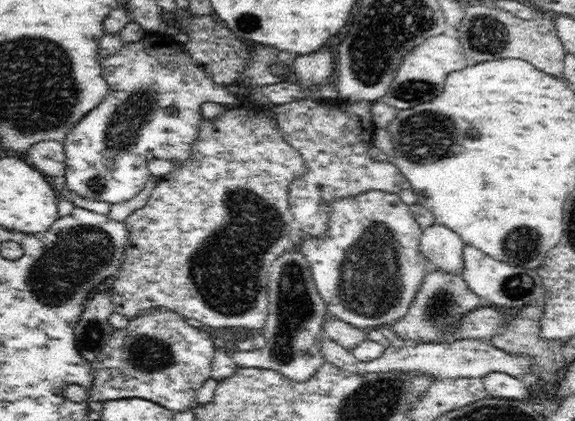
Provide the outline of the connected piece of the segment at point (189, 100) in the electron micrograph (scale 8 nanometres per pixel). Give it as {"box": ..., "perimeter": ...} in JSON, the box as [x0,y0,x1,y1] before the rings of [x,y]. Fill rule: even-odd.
{"box":[62,32,243,204],"perimeter":[[[145,32],[144,36],[136,42],[126,43],[120,48],[120,50],[106,56],[106,58],[99,58],[101,64],[101,74],[108,83],[108,94],[103,98],[103,101],[94,107],[85,117],[82,117],[74,126],[73,129],[66,135],[66,138],[62,141],[62,146],[65,151],[65,183],[67,193],[75,192],[76,194],[83,196],[84,198],[91,200],[102,200],[109,202],[110,204],[116,204],[130,200],[134,198],[144,186],[146,182],[150,180],[151,173],[148,169],[148,162],[154,159],[163,159],[167,161],[173,161],[177,164],[186,162],[192,158],[191,151],[192,145],[198,136],[199,126],[201,123],[200,105],[204,102],[216,102],[221,105],[231,105],[238,107],[243,104],[242,100],[237,94],[234,94],[231,90],[228,90],[224,85],[216,84],[208,74],[206,74],[187,54],[183,48],[183,38],[176,38],[165,34],[156,34],[155,32]],[[114,163],[113,168],[110,170],[107,168],[107,164]]]}

